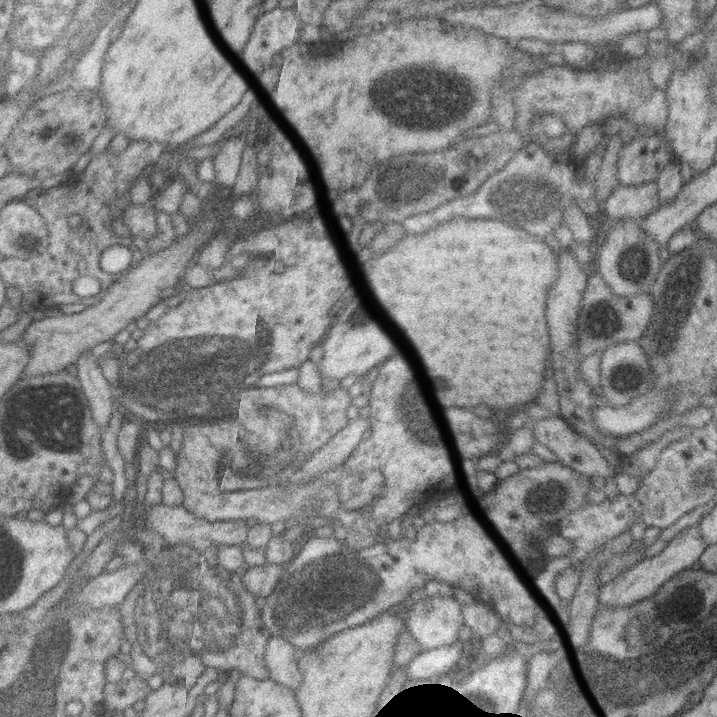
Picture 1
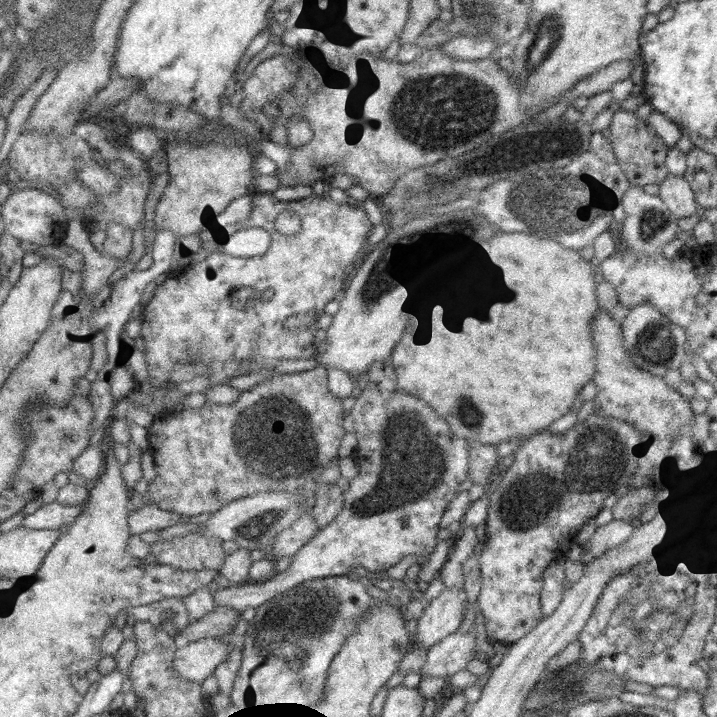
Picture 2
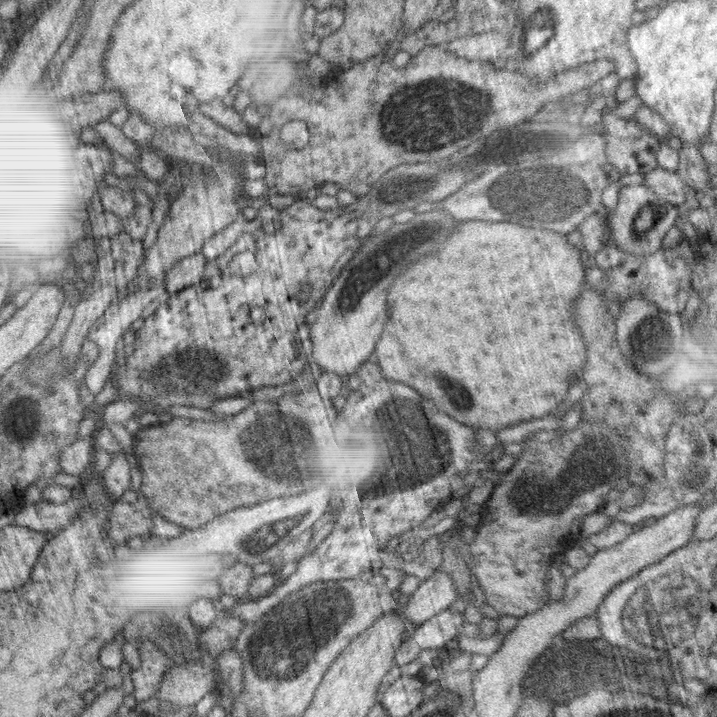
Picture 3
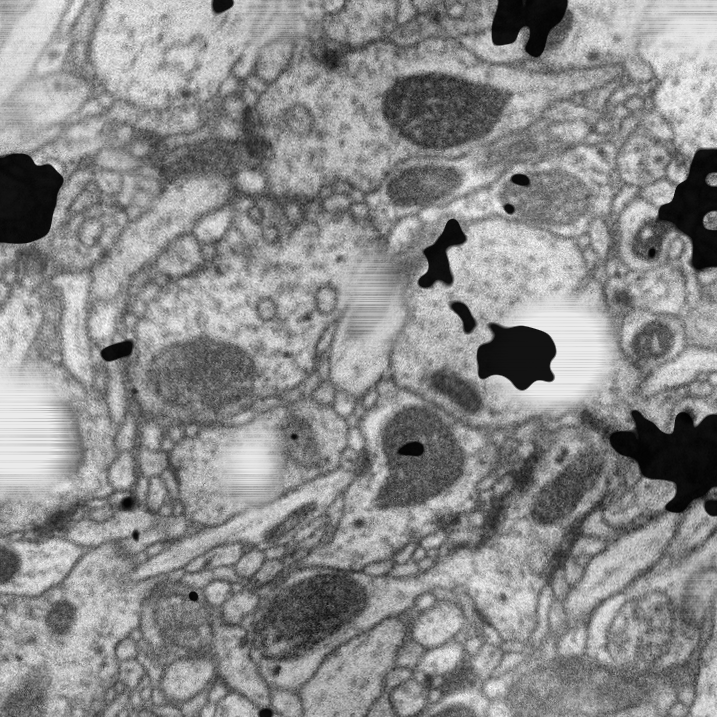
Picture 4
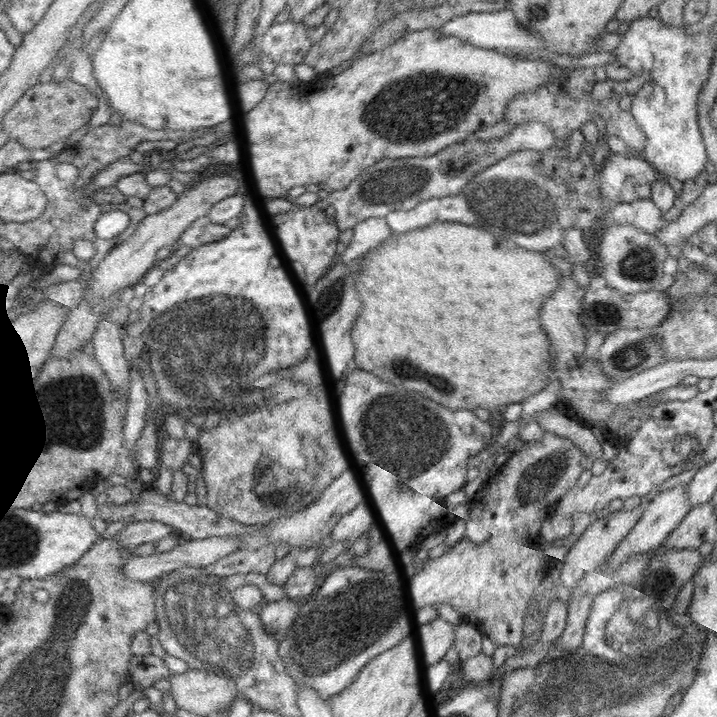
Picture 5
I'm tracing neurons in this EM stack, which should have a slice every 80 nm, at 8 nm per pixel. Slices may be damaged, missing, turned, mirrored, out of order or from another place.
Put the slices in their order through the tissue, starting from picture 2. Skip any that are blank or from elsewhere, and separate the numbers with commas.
2, 3, 4, 5, 1

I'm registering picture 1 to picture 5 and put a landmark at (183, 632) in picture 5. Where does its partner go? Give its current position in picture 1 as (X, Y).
(159, 644)

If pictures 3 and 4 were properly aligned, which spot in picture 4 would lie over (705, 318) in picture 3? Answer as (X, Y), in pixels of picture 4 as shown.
(707, 317)

